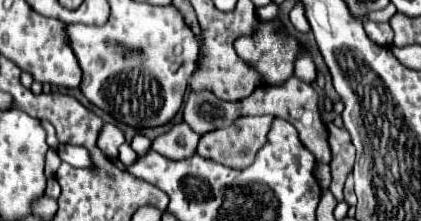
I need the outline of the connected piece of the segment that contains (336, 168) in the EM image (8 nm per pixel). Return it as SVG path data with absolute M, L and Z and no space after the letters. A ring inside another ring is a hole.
M327 124L329 130L329 148L331 148L331 186L329 190L337 198L337 202L343 200L343 184L345 178L351 174L353 160L355 160L355 148L351 144L351 138L347 136L345 128L337 128L335 124Z

